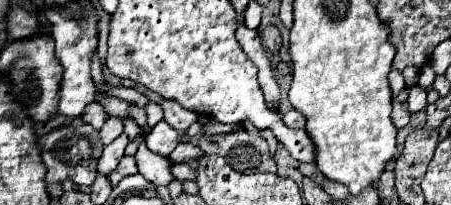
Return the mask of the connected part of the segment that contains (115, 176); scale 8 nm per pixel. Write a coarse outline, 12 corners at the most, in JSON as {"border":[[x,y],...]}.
{"border":[[123,156],[121,164],[107,176],[111,186],[125,176],[137,174],[135,158]]}

